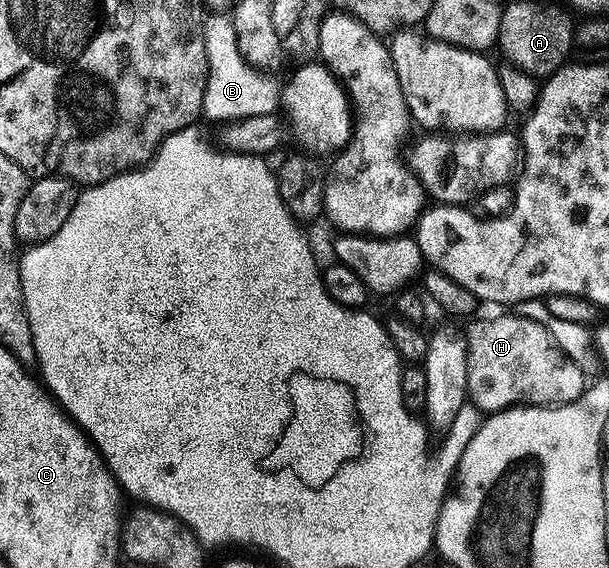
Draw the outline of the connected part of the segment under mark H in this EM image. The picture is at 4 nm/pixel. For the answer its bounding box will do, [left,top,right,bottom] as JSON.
[467,315,585,414]

